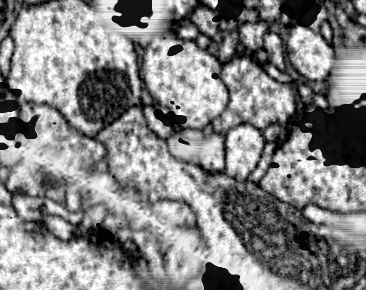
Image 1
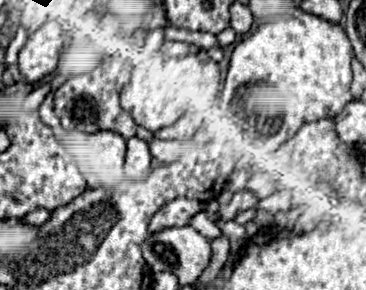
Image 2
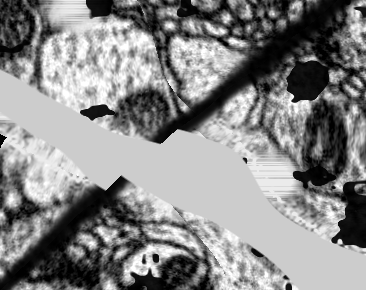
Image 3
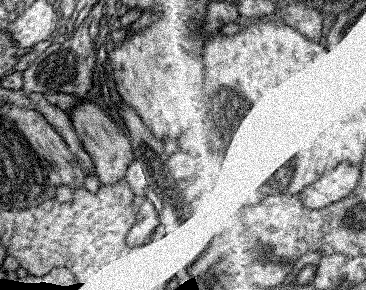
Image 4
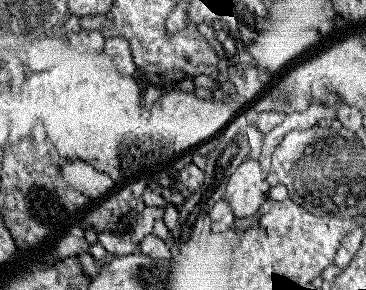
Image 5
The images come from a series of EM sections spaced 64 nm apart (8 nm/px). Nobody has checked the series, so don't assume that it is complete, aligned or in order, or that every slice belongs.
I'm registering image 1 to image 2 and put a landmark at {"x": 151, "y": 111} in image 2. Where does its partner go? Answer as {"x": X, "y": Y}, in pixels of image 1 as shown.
{"x": 196, "y": 112}

